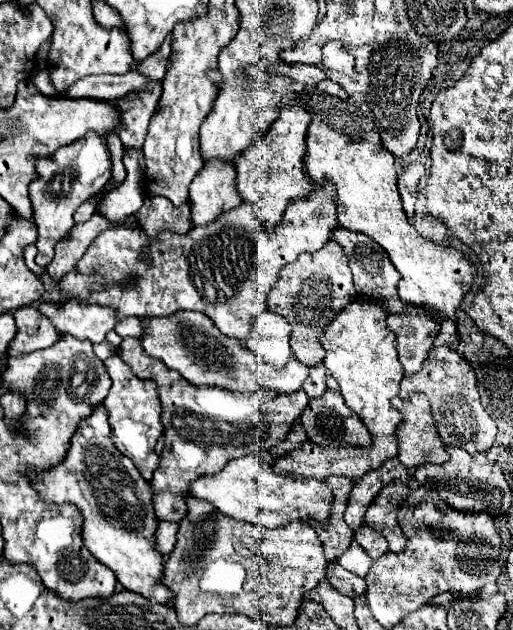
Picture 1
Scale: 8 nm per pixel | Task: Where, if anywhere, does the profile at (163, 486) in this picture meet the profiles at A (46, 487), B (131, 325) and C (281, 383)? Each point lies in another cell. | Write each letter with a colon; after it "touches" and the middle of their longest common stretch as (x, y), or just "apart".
A: touches (152, 502)
B: touches (131, 336)
C: touches (207, 385)

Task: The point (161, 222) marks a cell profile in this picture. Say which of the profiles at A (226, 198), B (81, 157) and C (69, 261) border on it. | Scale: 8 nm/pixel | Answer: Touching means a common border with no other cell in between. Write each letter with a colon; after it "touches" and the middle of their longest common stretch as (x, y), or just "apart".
A: touches (190, 215)
B: apart
C: touches (137, 220)

